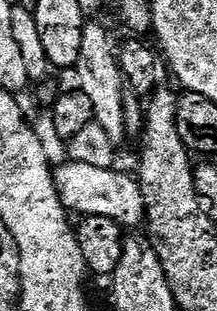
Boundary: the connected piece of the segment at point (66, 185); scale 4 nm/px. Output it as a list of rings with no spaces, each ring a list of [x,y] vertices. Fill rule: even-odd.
[[[67,161],[68,164],[54,173],[55,188],[63,205],[78,216],[112,219],[118,225],[129,228],[145,221],[146,201],[143,198],[141,183],[118,168],[95,168],[83,162]]]

